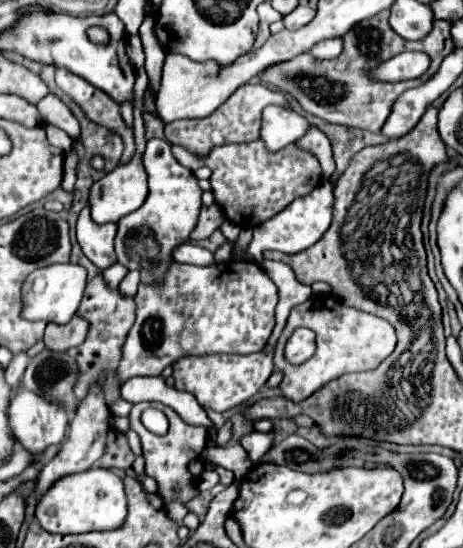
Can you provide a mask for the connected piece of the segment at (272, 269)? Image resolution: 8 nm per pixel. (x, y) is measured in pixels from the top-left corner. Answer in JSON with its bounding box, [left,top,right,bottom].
[262,260,312,331]

